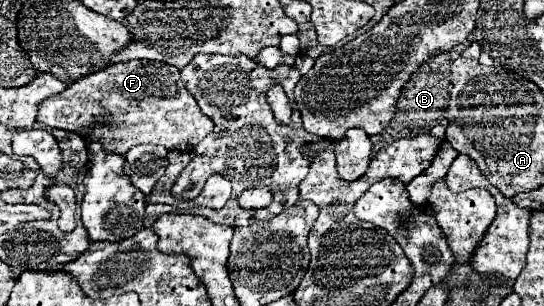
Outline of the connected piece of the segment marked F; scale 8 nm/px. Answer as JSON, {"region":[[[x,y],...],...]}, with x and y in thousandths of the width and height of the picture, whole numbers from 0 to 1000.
{"region":[[[235,196],[224,209],[206,209],[176,242],[162,242],[158,255],[132,268],[121,294],[114,294],[114,307],[74,333],[66,399],[77,399],[92,418],[140,431],[158,451],[158,464],[191,458],[191,484],[202,503],[221,510],[228,510],[250,471],[294,471],[305,490],[353,497],[357,477],[375,458],[393,418],[393,399],[368,366],[360,327],[335,275],[331,229],[324,216],[309,216],[287,196]]]}

